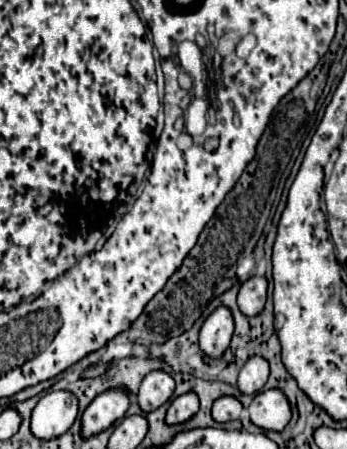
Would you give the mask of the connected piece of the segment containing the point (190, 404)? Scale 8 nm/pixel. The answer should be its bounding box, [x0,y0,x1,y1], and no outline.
[165,391,199,425]

